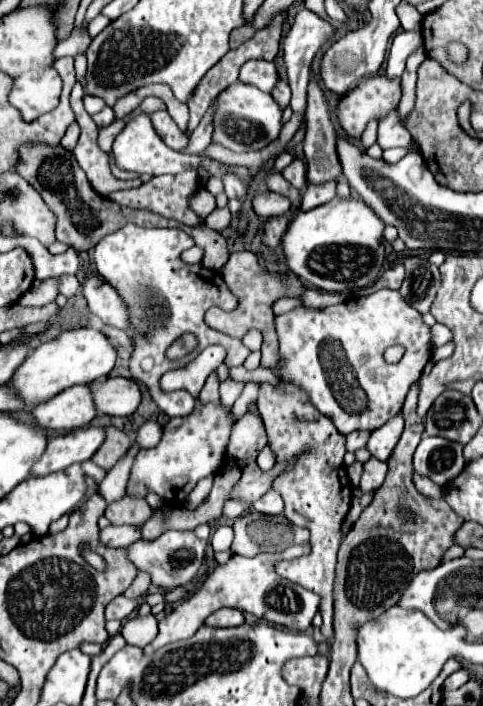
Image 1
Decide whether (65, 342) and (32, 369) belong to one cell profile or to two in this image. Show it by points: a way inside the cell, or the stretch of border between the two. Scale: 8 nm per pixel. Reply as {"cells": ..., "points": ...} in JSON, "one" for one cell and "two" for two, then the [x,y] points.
{"cells":"one","points":[[51,361]]}

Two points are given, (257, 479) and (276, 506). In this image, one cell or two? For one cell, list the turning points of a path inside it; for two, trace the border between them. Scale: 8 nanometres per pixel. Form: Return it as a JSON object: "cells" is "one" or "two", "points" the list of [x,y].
{"cells":"two","points":[[252,505],[257,500],[260,500],[260,497],[263,497],[268,491],[270,491],[270,489],[273,488]]}

